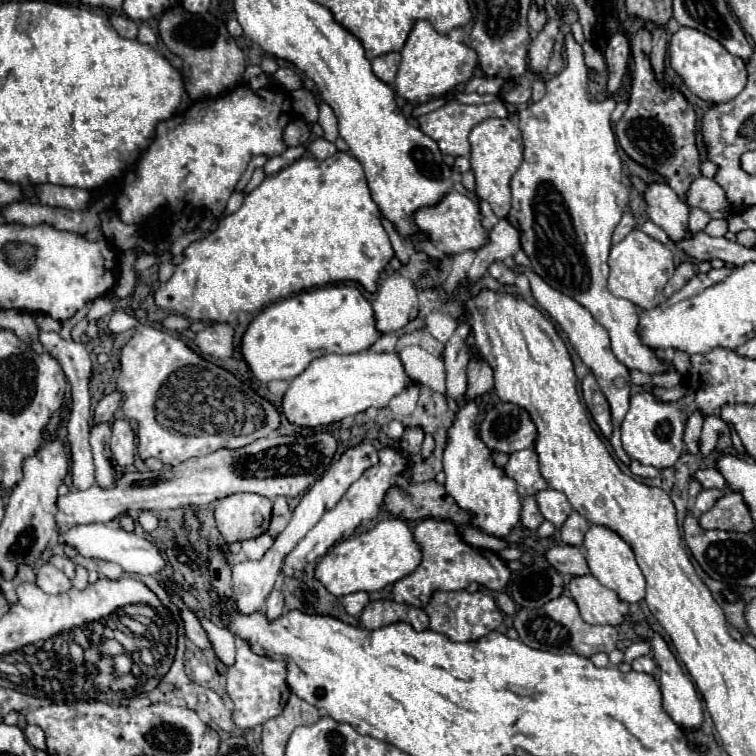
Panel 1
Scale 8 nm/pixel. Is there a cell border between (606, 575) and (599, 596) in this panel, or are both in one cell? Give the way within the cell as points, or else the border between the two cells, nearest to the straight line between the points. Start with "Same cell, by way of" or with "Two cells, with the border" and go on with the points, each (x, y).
Two cells, with the border (590, 573), (602, 586), (614, 590), (624, 602), (630, 605)

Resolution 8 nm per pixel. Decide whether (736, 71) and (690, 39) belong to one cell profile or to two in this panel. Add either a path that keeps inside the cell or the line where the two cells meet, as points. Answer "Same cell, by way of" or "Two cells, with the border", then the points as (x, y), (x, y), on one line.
Same cell, by way of (720, 70), (704, 52), (700, 39)

